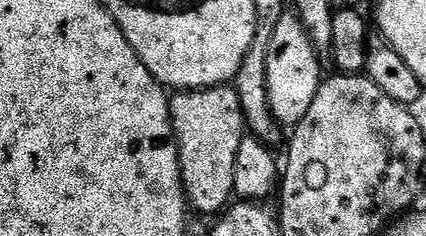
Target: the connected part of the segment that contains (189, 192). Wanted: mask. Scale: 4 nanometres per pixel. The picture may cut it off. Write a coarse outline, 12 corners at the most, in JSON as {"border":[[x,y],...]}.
{"border":[[232,85],[183,90],[169,119],[190,207],[234,201],[247,137]]}

